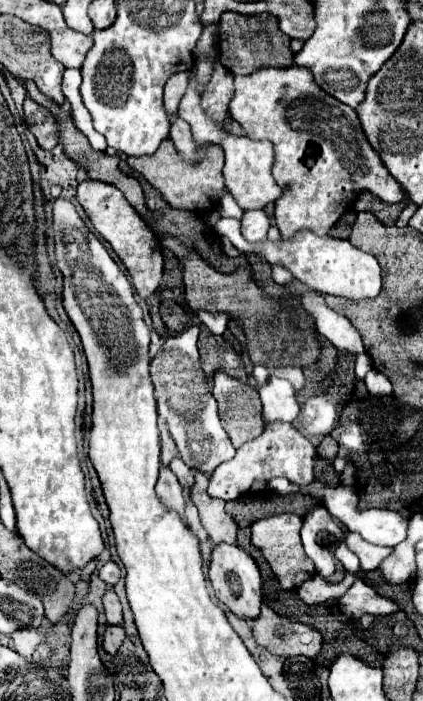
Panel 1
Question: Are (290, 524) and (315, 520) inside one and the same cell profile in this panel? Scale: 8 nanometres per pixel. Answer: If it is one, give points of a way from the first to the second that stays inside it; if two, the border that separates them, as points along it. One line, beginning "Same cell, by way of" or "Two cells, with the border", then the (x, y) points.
Two cells, with the border (303, 518), (303, 527), (301, 528), (301, 542), (304, 551), (306, 552), (306, 555), (314, 562), (317, 574)

